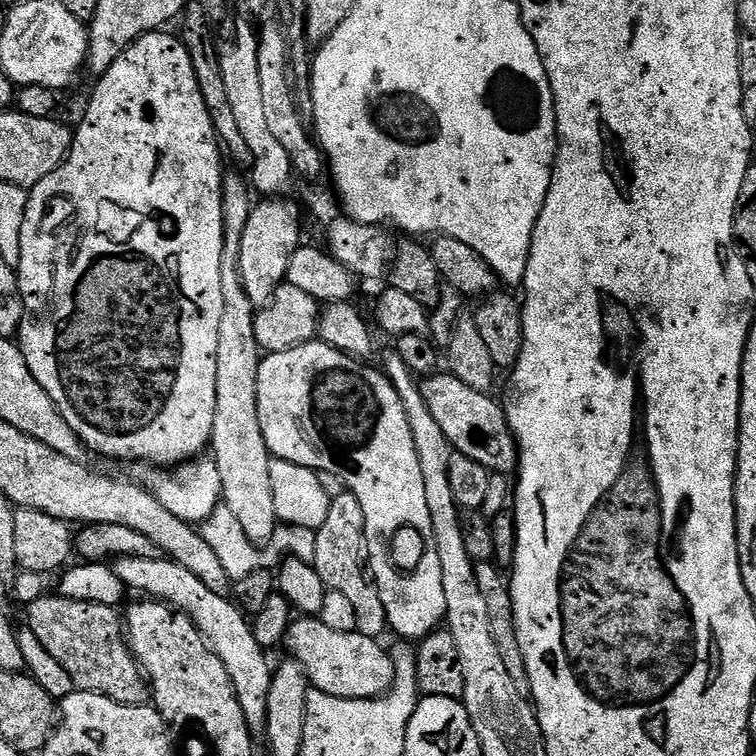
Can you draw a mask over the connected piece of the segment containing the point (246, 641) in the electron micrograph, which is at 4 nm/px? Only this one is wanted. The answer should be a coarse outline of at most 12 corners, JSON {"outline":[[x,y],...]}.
{"outline":[[122,556],[116,577],[196,623],[263,733],[274,668],[249,617],[167,558]]}

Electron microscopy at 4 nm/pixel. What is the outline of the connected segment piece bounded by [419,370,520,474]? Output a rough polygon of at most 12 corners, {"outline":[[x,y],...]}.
{"outline":[[447,370],[419,385],[457,453],[517,471],[503,403]]}

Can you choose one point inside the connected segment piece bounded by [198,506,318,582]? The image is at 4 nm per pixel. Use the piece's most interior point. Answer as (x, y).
(239, 556)

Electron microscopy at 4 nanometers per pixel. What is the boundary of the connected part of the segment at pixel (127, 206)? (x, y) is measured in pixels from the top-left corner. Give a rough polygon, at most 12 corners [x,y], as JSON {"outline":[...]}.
{"outline":[[179,35],[28,192],[18,343],[89,453],[214,430],[222,145]]}

